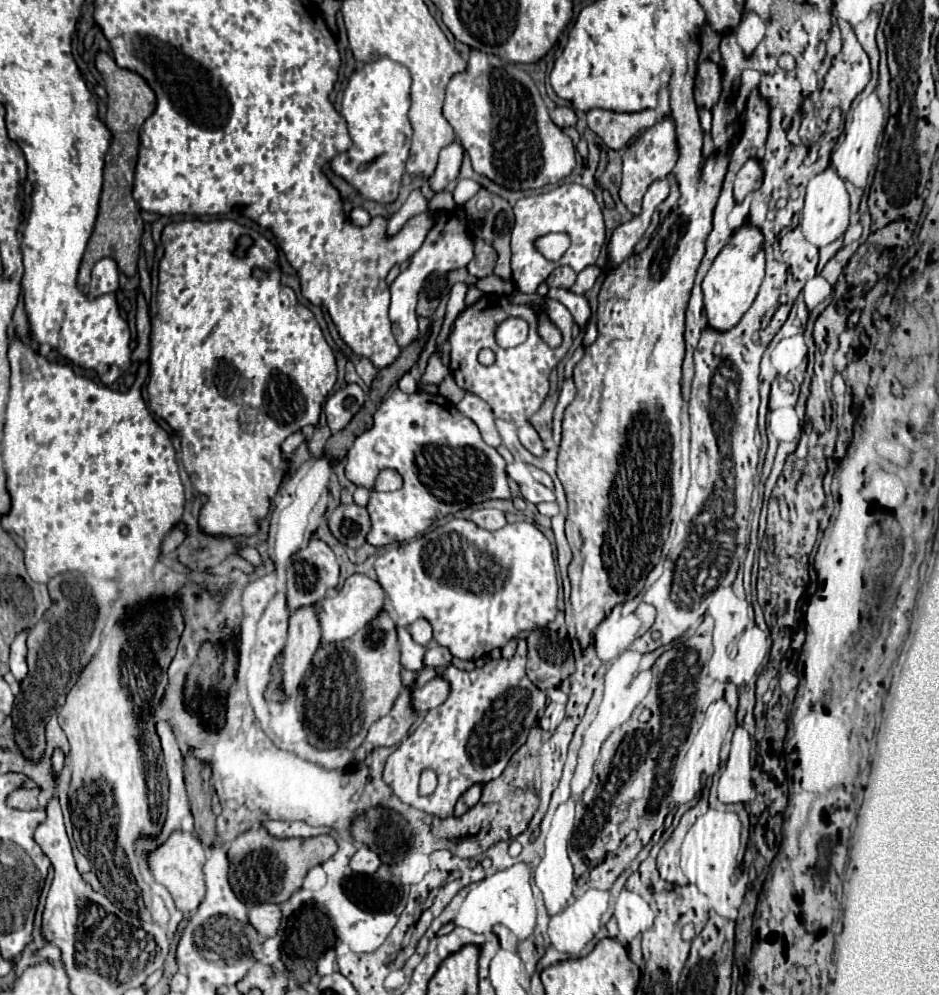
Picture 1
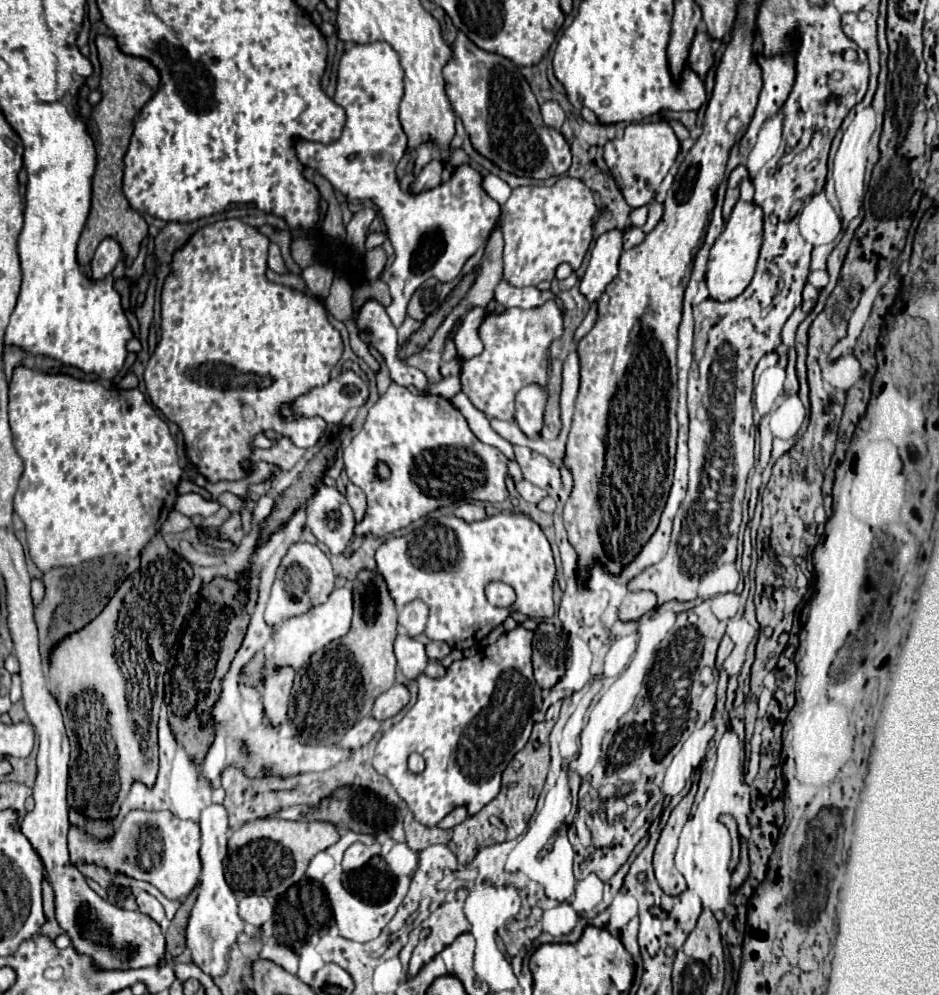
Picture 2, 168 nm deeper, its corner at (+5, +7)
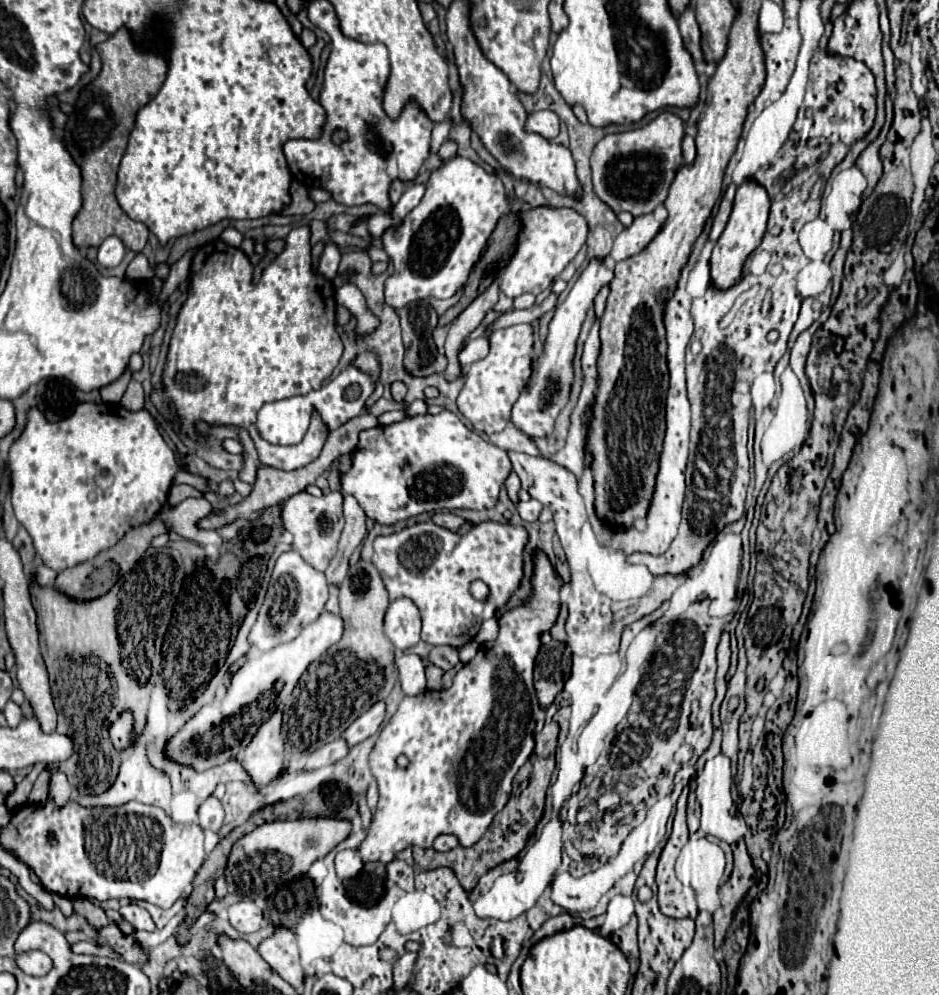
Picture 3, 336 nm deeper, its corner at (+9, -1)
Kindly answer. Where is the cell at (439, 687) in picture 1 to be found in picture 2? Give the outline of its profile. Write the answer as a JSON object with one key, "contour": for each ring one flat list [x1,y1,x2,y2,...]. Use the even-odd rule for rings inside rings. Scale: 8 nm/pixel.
{"contour":[[395,684,393,688,389,688,385,694,381,694,373,706,373,716,377,720,387,720,387,718,393,718,395,714,399,714,407,704,409,704,409,690,407,686,403,684]]}

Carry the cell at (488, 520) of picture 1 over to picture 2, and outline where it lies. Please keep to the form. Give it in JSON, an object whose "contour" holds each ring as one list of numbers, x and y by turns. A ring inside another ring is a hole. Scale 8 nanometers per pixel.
{"contour":[[463,504,455,510,455,516,467,520,467,522,475,522,475,520,485,520,487,514,485,514,485,508,479,506,479,504]]}

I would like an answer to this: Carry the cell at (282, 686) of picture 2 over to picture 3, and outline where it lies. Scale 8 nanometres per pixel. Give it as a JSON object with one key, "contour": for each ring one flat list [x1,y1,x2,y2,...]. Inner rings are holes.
{"contour":[[273,712,273,716,259,728,259,732,247,746,241,760,255,790,267,786,273,778,279,776,279,772,285,768,283,766,281,712]]}

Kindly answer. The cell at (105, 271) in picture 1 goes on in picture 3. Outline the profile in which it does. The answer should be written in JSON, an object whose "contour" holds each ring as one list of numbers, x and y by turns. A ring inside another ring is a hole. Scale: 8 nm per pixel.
{"contour":[[109,236,103,240,103,244,99,246,99,254,97,254,97,260,101,266,105,268,115,268,123,256,125,256,125,244,117,238,117,236]]}

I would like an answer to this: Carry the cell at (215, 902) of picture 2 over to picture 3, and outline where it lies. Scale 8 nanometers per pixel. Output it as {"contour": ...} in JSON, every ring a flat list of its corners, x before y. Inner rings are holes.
{"contour":[[209,796,201,806,199,806,199,824,205,830,217,832,223,824,223,808,221,802,215,796]]}

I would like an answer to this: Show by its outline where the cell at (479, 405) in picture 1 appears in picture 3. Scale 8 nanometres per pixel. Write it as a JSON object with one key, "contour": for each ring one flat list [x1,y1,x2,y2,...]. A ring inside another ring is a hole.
{"contour":[[511,472,511,474,509,474,509,478,507,478,507,482,505,482,505,488,507,488,507,492,509,492,511,502,513,502,513,504,517,504,517,502,519,502,517,492,521,490,521,486,519,486,519,478,517,478,517,474,515,474,515,472]]}

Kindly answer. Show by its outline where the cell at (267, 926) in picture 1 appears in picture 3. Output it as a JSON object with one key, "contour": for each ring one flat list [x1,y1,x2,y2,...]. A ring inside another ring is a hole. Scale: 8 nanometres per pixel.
{"contour":[[243,900,237,904,229,906,229,922,231,926,241,932,241,934,251,934,257,932,263,926,263,912,261,908,251,902,251,900]]}

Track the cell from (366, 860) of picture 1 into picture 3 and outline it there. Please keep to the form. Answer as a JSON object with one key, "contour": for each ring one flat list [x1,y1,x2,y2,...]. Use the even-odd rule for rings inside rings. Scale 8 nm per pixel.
{"contour":[[341,850,335,856,335,870,342,879,353,878,363,868,363,860,357,850]]}

